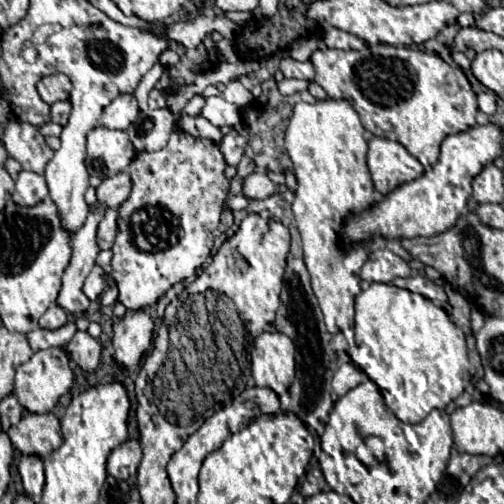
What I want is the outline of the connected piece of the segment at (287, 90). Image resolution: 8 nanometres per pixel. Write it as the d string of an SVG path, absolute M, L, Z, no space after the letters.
M284 79L282 83L278 83L278 89L284 95L292 95L294 91L304 91L310 85L310 81L296 81L296 79Z

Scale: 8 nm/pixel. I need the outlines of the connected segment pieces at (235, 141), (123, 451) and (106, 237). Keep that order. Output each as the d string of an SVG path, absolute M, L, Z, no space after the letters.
M240 125L240 127L232 129L228 135L224 135L224 139L220 141L218 147L228 165L238 165L244 155L246 145L248 145L248 131L246 131L246 127Z
M128 439L120 447L116 447L108 457L108 473L116 479L130 479L136 475L136 469L142 459L142 449L138 441Z
M106 209L104 219L98 225L98 245L100 249L110 249L118 233L118 209Z

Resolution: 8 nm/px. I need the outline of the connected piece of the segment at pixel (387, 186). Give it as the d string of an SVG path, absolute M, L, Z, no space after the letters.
M372 137L368 143L368 169L378 193L388 195L398 185L414 181L424 167L398 141Z

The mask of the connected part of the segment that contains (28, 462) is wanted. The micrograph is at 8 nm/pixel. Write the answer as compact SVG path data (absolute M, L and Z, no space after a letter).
M22 455L18 463L18 471L26 489L26 495L38 497L44 487L44 467L42 459L36 455Z

